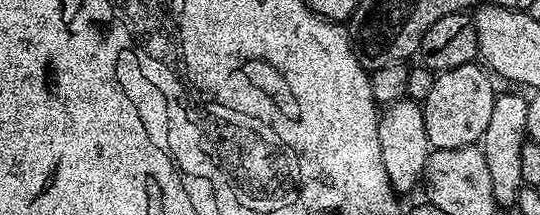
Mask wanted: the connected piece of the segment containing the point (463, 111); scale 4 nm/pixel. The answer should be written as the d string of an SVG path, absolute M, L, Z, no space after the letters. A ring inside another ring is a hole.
M475 62L436 73L433 89L421 104L425 116L425 132L434 149L465 148L476 145L482 139L485 128L489 128L497 97L497 89L491 81L492 75Z

